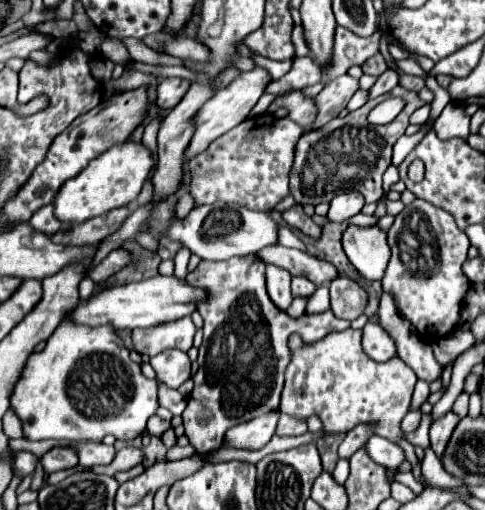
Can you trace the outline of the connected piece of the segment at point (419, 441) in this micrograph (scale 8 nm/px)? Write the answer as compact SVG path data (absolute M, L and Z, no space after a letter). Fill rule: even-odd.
M424 414L422 418L422 424L420 428L414 432L414 434L406 434L406 440L414 446L420 446L420 448L428 448L428 430L430 430L430 414Z

